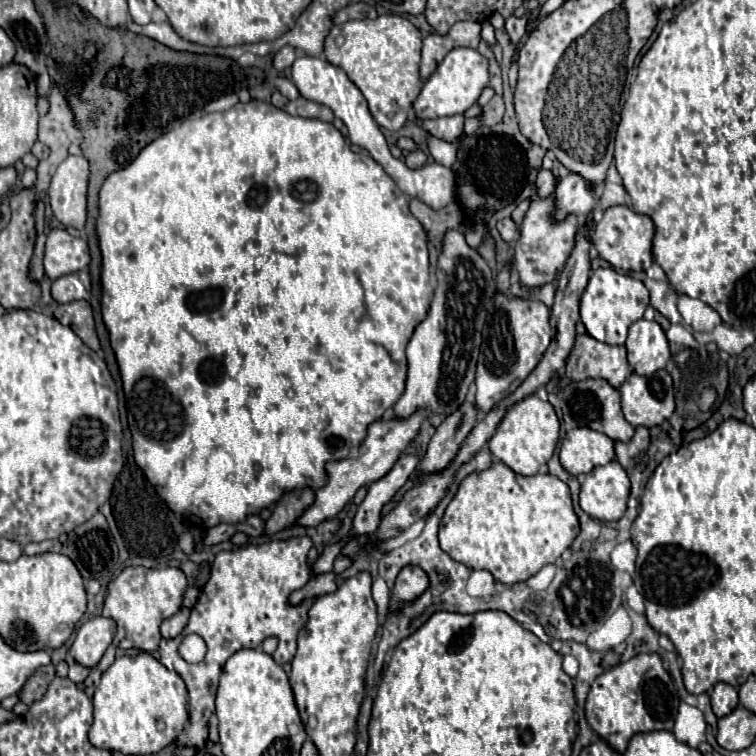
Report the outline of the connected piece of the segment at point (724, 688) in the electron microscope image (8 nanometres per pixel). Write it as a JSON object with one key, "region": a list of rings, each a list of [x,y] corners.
{"region":[[[716,683],[710,693],[710,703],[712,703],[712,711],[718,719],[726,717],[728,713],[732,713],[738,707],[738,691],[728,683]]]}

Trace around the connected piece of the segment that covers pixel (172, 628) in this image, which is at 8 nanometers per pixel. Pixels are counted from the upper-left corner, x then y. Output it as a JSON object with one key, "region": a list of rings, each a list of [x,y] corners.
{"region":[[[180,609],[176,615],[164,619],[162,625],[160,625],[160,633],[162,633],[162,637],[164,637],[164,639],[178,637],[178,635],[182,633],[182,629],[186,627],[186,623],[188,623],[188,613],[190,613],[188,609]]]}

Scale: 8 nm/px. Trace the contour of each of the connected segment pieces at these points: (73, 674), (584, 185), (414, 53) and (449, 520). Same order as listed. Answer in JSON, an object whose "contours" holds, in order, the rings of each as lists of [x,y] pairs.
{"contours":[[[[74,663],[72,667],[70,667],[70,673],[68,673],[68,679],[72,679],[74,683],[82,683],[86,677],[90,675],[90,669],[88,667],[84,667],[84,665],[78,665],[78,663]]],[[[568,173],[556,185],[556,219],[562,219],[568,213],[586,215],[592,211],[596,201],[596,191],[590,181],[578,173]]],[[[380,15],[376,19],[334,25],[324,41],[326,59],[348,73],[368,101],[374,121],[390,131],[398,131],[404,125],[412,101],[422,87],[420,49],[420,31],[408,19],[398,15]]],[[[494,463],[492,467],[470,473],[458,487],[458,493],[450,501],[440,521],[440,547],[458,563],[464,563],[470,569],[486,569],[494,579],[514,585],[528,581],[544,565],[556,563],[560,555],[572,545],[580,531],[578,517],[572,509],[570,489],[564,481],[554,475],[516,475],[504,463]]]]}

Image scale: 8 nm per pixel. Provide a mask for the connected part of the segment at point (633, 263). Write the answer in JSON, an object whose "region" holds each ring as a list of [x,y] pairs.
{"region":[[[626,205],[608,207],[604,211],[602,219],[598,223],[594,223],[594,229],[590,235],[600,257],[604,261],[608,261],[614,269],[622,269],[622,271],[644,271],[652,265],[652,253],[650,253],[652,237],[654,237],[652,219],[648,215],[634,213]]]}

